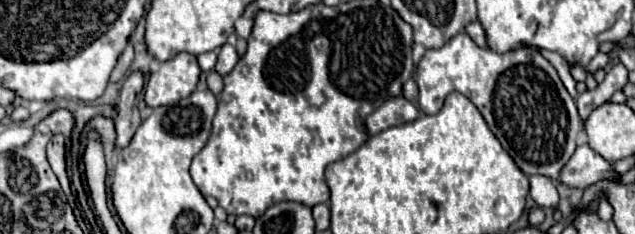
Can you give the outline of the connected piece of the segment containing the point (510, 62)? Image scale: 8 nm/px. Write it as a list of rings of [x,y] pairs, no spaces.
[[[459,33],[441,49],[429,49],[423,55],[417,65],[415,81],[419,85],[419,109],[427,115],[439,113],[451,91],[469,97],[525,175],[539,173],[557,181],[583,129],[575,101],[561,83],[555,67],[539,51],[529,47],[497,53],[481,49],[469,35]]]

